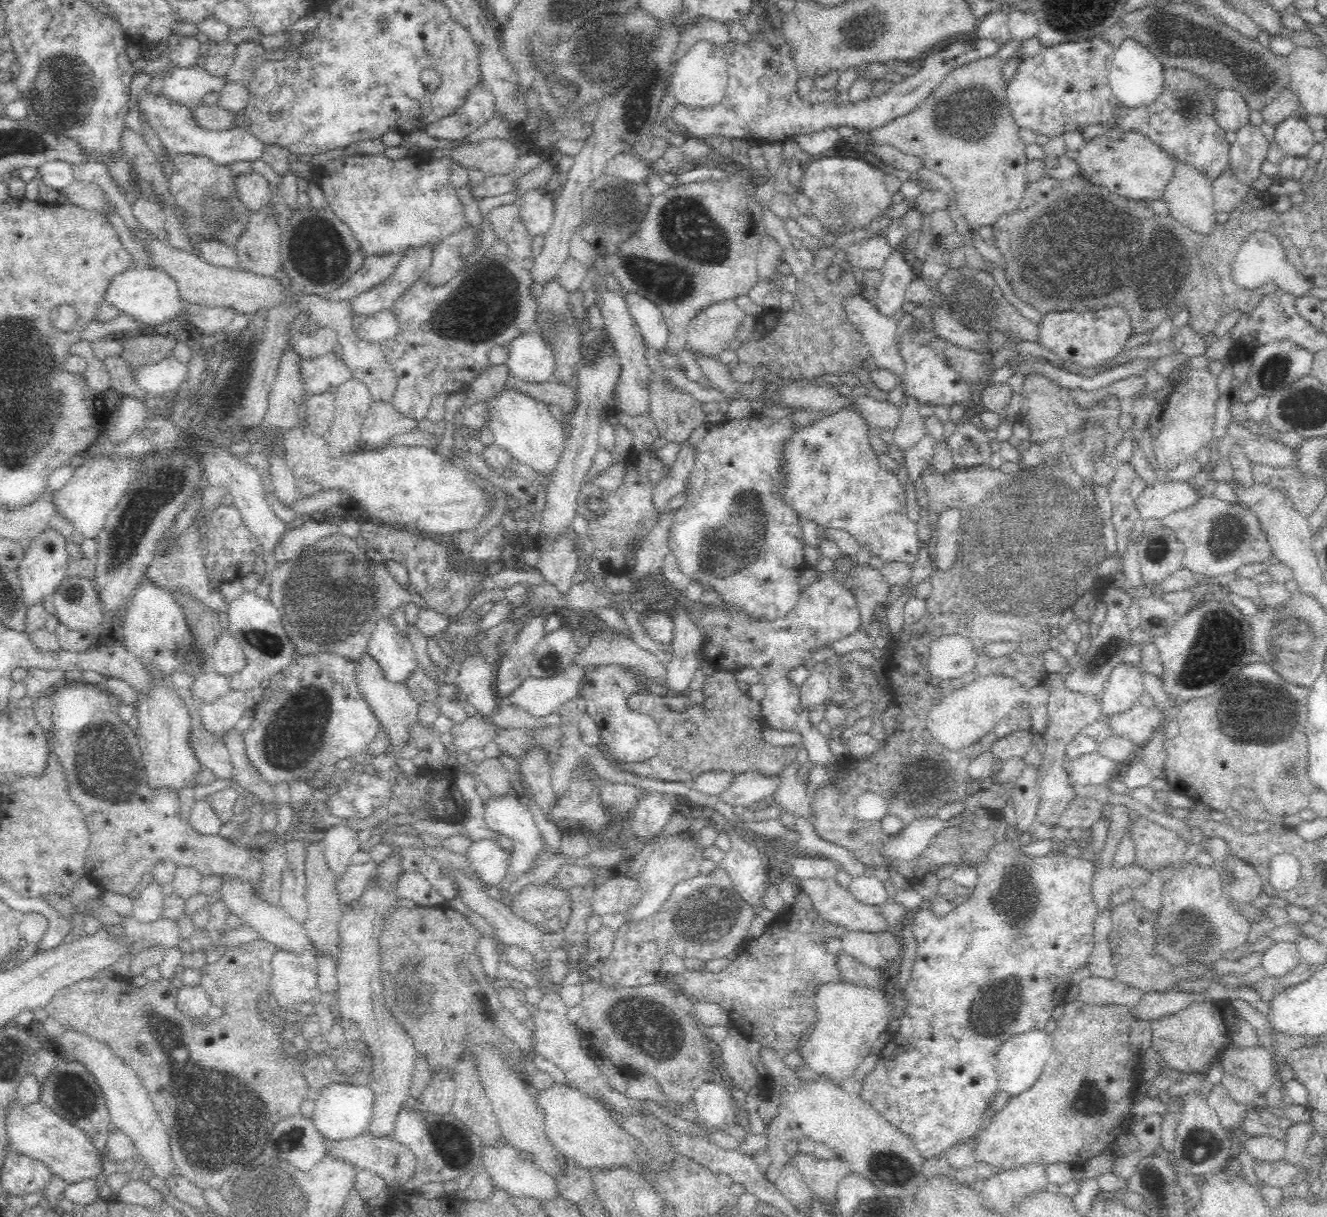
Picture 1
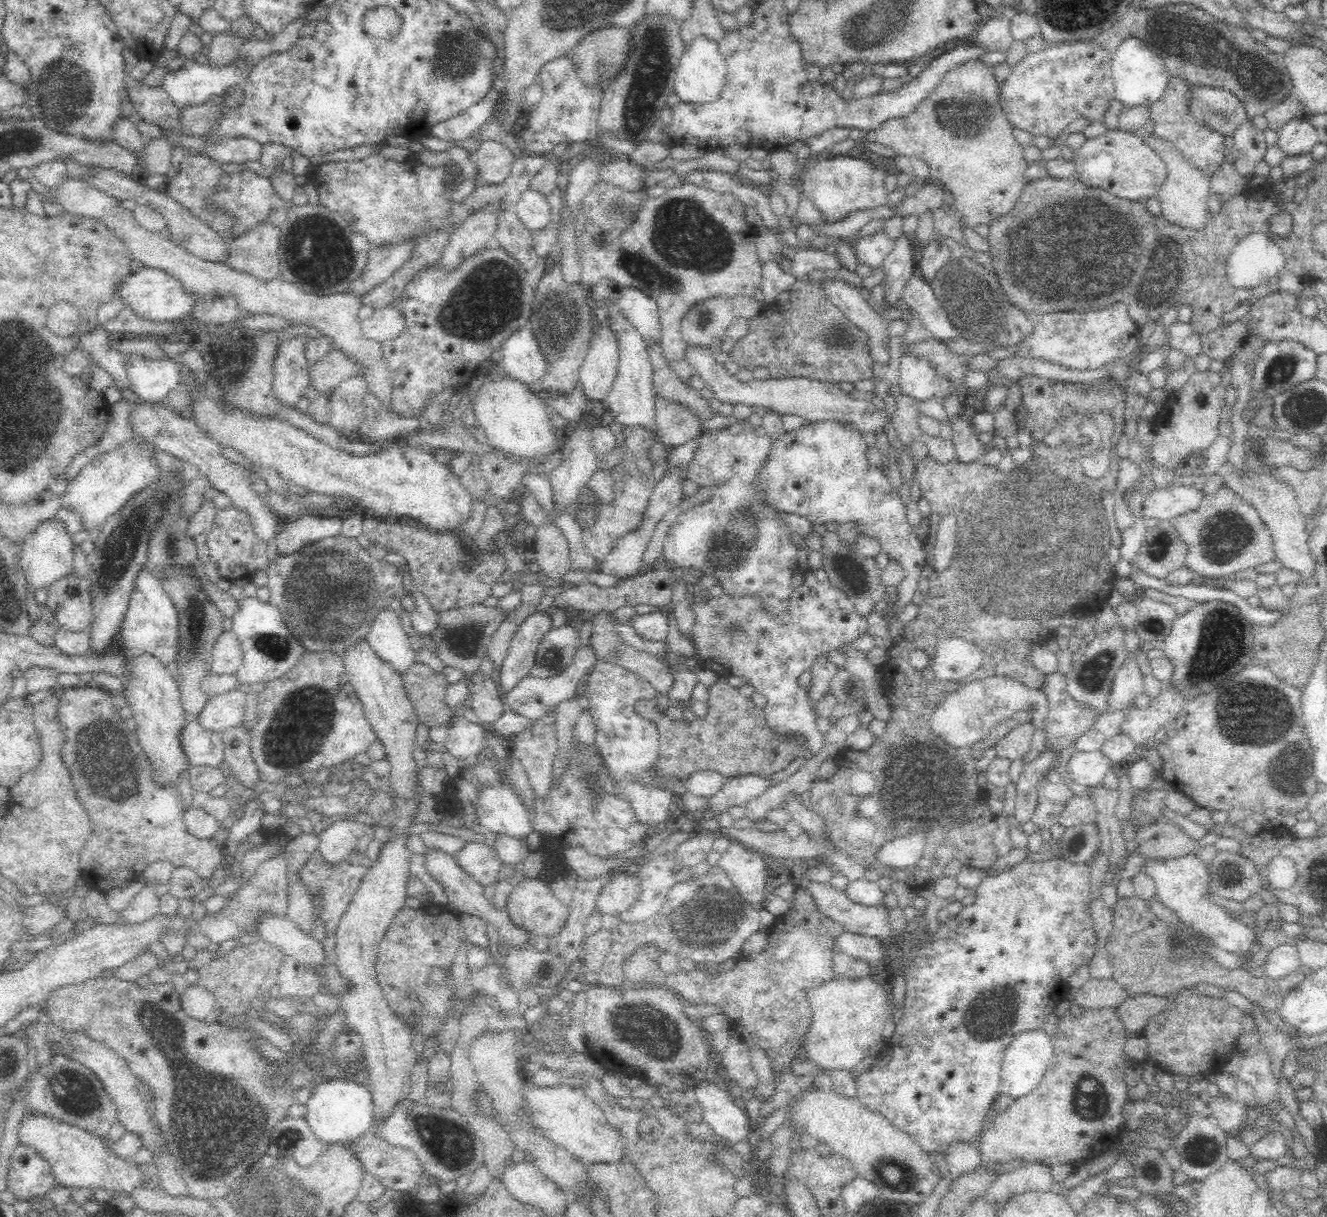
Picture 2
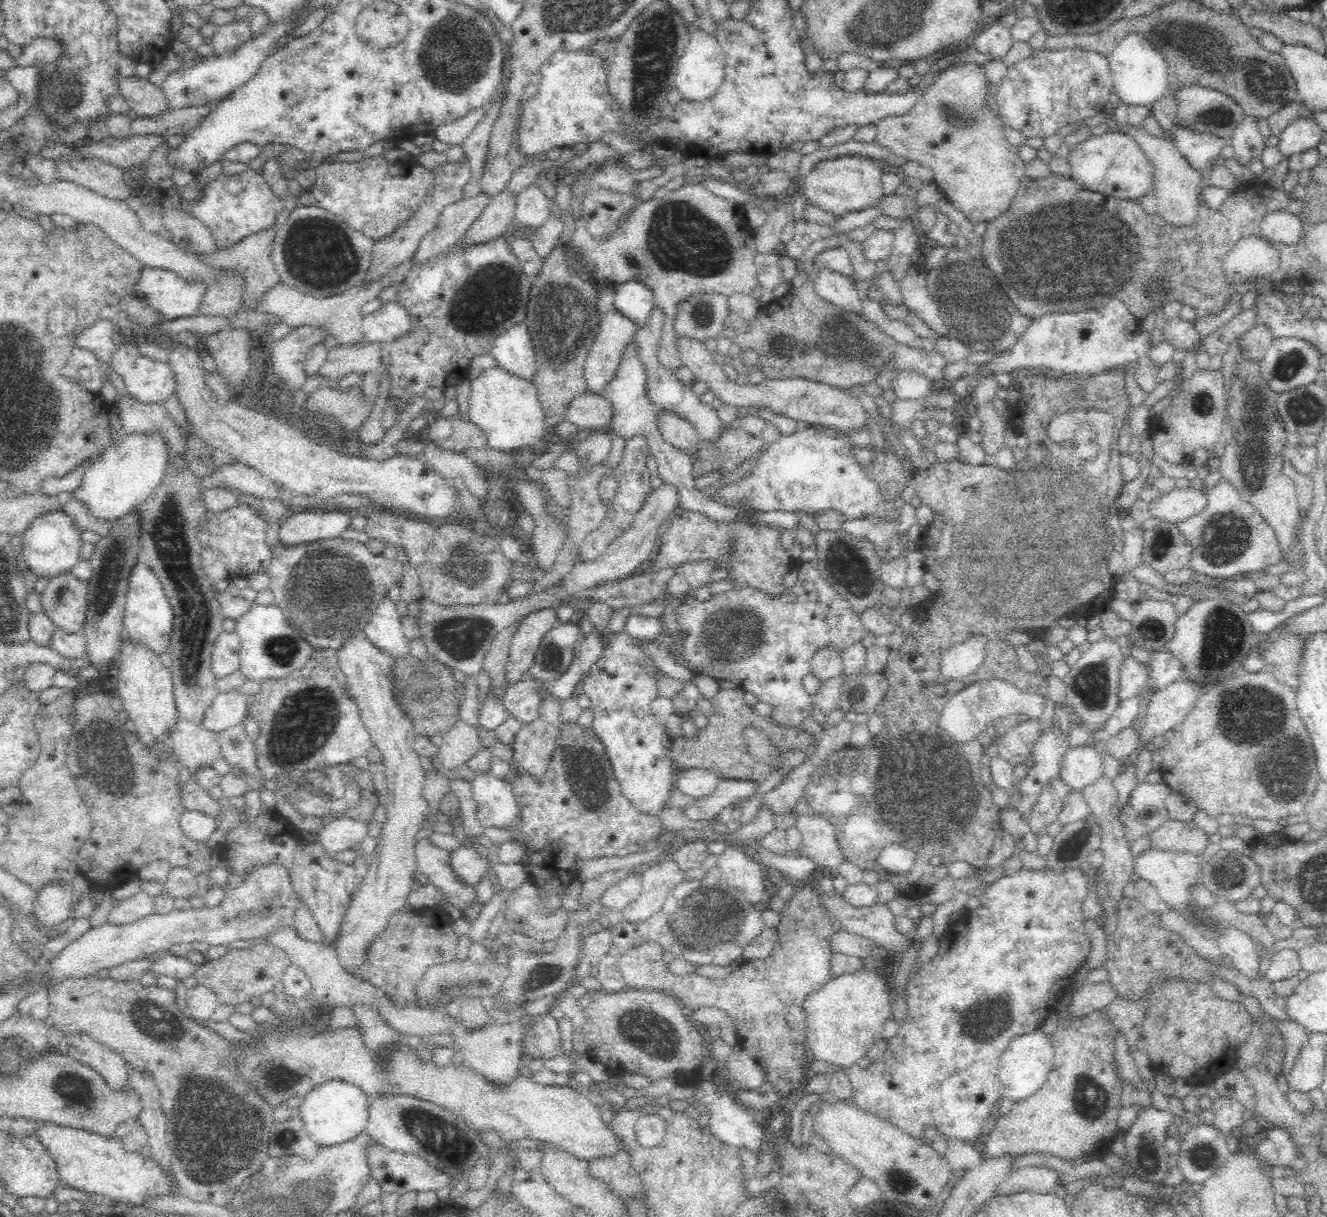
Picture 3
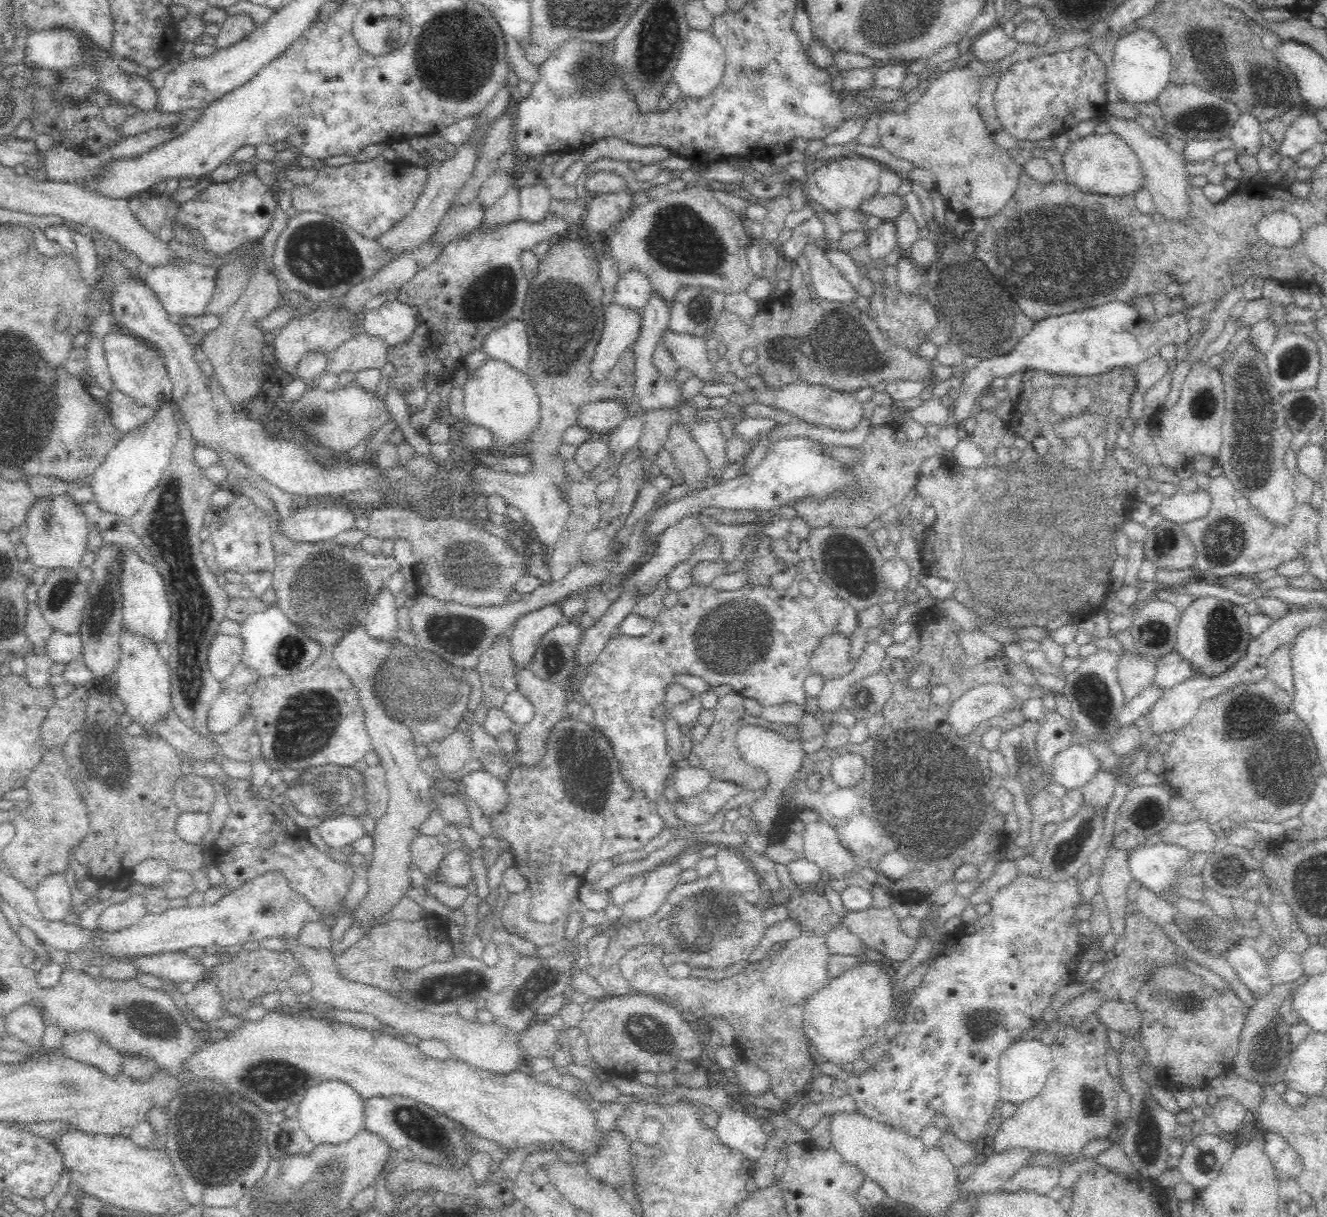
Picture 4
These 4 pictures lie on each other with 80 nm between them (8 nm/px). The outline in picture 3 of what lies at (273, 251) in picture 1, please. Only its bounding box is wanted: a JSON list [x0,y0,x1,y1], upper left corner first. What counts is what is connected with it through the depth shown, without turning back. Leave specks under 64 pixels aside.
[197,225,280,311]

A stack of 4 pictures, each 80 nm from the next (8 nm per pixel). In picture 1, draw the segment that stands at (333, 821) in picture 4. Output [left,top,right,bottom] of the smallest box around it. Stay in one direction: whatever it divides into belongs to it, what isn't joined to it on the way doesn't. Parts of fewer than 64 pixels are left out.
[321,824,359,878]

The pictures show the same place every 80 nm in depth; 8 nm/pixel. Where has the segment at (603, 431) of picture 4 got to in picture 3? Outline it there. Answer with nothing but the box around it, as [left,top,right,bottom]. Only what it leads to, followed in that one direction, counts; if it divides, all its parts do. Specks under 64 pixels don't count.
[564,393,613,433]

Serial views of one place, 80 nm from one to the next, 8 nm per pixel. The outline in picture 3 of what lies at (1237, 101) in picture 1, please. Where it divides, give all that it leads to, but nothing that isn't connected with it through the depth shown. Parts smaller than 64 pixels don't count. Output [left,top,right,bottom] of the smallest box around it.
[1176,85,1245,139]

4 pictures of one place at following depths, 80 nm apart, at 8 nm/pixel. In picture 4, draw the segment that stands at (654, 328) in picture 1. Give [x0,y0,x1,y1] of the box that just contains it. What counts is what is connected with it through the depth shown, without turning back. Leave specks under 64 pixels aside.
[614,270,652,314]

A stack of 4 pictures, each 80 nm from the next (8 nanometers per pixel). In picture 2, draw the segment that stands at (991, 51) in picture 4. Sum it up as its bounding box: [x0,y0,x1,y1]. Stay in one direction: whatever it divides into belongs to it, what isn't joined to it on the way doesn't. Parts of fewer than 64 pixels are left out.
[976,13,1012,53]

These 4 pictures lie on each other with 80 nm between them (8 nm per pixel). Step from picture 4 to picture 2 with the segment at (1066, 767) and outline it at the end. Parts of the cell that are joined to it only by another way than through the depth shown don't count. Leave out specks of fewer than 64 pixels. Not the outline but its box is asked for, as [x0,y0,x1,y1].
[1068,749,1110,786]

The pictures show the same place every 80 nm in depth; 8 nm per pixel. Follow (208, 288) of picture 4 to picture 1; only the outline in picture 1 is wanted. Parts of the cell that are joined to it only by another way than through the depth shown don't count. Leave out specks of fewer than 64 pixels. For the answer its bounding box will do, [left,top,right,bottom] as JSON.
[103,266,185,326]

